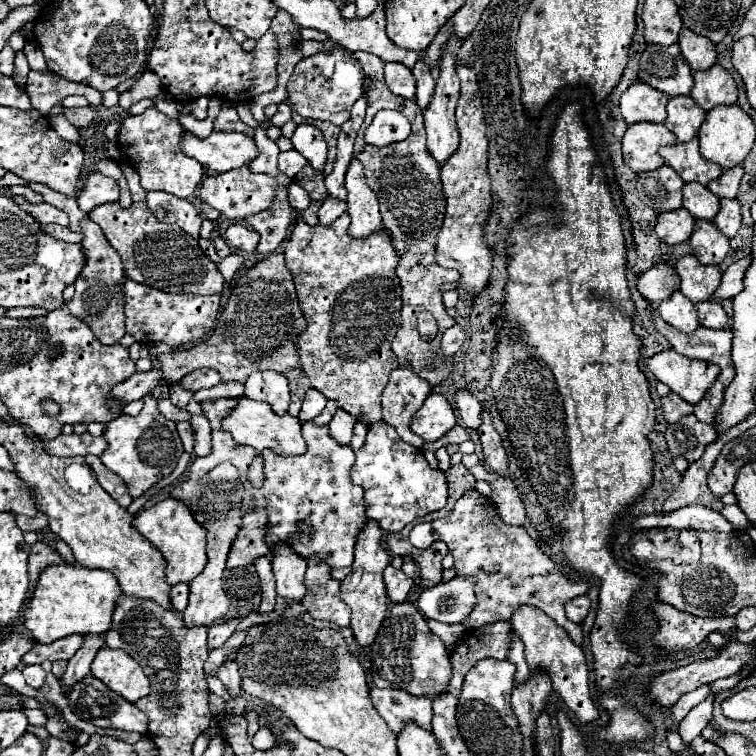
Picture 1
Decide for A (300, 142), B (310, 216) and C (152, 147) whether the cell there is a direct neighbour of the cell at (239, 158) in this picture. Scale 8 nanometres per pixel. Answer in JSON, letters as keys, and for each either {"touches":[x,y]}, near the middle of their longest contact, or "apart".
{"A":"apart","B":"apart","C":{"touches":[188,155]}}

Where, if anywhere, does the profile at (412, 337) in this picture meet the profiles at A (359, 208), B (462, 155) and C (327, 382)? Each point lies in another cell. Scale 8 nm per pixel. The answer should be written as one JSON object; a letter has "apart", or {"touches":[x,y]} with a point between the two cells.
{"A":{"touches":[370,188]},"B":{"touches":[440,228]},"C":{"touches":[401,291]}}

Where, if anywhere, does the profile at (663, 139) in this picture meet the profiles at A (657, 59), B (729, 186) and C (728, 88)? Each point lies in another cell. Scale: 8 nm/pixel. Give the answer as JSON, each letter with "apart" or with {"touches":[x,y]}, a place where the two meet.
{"A":"apart","B":"apart","C":"apart"}

